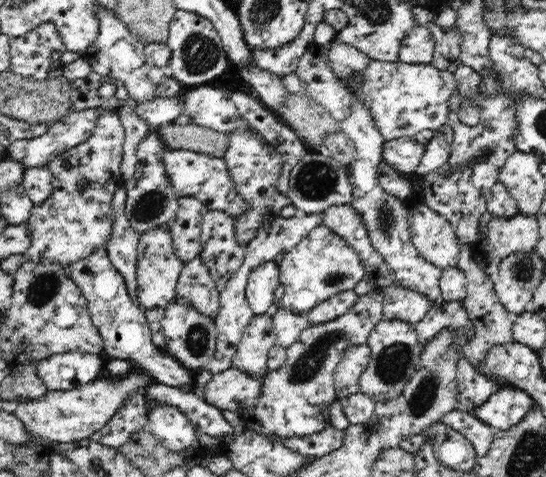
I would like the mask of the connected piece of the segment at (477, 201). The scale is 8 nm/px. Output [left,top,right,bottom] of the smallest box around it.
[422,65,517,244]

